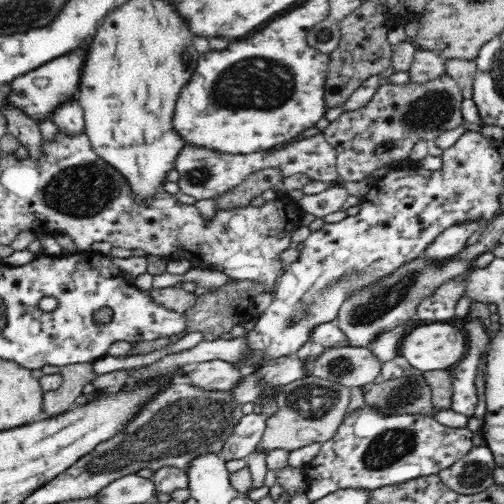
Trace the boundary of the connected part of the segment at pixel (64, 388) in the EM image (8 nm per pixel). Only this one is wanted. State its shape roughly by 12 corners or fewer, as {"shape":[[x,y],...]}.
{"shape":[[92,362],[60,367],[62,384],[45,392],[41,418],[71,412],[92,382]]}

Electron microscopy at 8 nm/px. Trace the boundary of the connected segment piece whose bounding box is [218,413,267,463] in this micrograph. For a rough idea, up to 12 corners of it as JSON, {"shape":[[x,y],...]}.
{"shape":[[264,414],[242,415],[218,453],[227,463],[258,450]]}

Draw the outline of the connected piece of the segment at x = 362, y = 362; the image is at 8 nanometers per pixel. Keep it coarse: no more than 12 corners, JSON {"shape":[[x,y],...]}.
{"shape":[[332,347],[311,374],[348,388],[374,383],[383,362],[370,348]]}

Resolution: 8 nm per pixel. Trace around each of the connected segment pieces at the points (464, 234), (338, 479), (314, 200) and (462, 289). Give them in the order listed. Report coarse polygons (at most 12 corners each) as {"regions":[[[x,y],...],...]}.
{"regions":[[[482,220],[450,226],[424,250],[441,261],[455,257],[482,228]],[[364,406],[303,467],[314,503],[439,475],[470,429]],[[340,181],[296,204],[305,216],[342,210],[348,191]],[[464,278],[446,282],[417,310],[421,324],[450,320],[465,295]]]}

